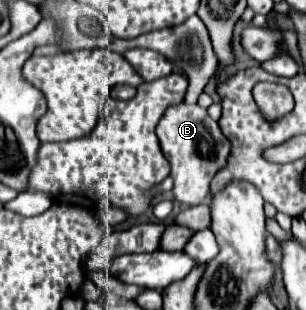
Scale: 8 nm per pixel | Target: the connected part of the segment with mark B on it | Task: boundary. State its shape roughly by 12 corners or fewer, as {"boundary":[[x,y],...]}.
{"boundary":[[199,104],[157,124],[175,200],[195,206],[229,156],[229,140]]}

